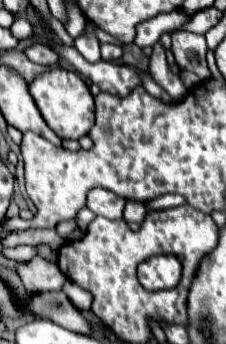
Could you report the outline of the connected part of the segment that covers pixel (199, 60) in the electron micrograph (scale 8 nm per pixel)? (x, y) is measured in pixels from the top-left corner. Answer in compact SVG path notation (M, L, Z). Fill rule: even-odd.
M192 32L172 34L172 54L178 66L198 74L202 82L210 78L210 70L206 64L206 52L208 52L208 46L206 46L204 36L192 34Z

